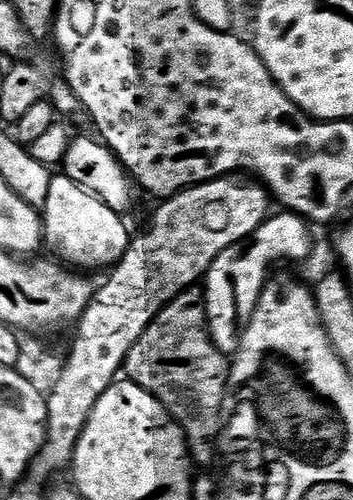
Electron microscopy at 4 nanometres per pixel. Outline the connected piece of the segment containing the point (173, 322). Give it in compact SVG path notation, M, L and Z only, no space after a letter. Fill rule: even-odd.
M192 287L178 293L167 306L155 316L153 323L143 330L141 339L133 343L125 362L126 380L149 391L165 407L165 411L181 427L187 439L189 456L196 466L207 465L217 457L217 438L224 420L223 399L229 388L229 357L211 342L207 331L207 298L204 290Z

